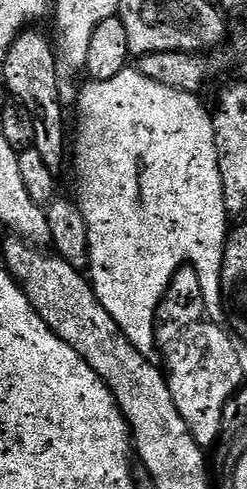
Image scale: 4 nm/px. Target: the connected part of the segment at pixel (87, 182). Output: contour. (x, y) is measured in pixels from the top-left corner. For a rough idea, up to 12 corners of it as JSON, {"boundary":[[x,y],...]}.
{"boundary":[[127,68],[78,98],[88,277],[141,354],[222,276],[211,111]]}

